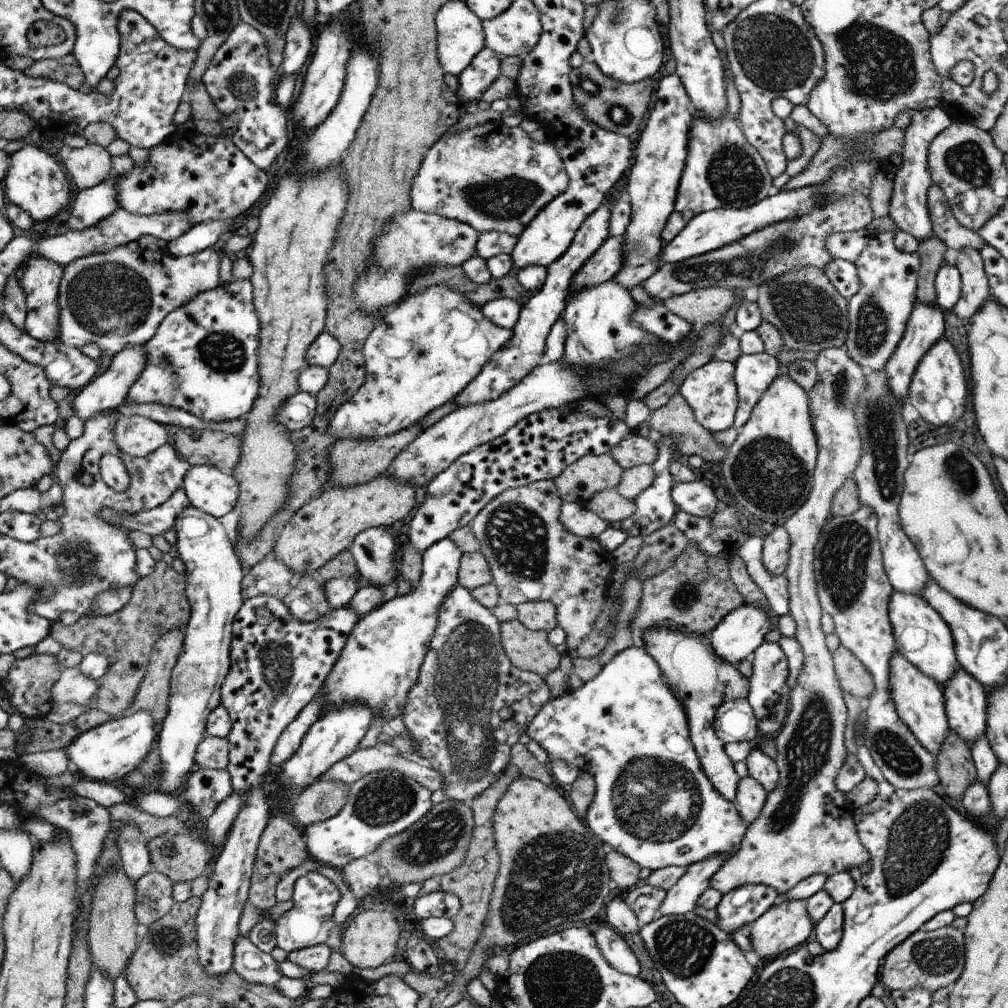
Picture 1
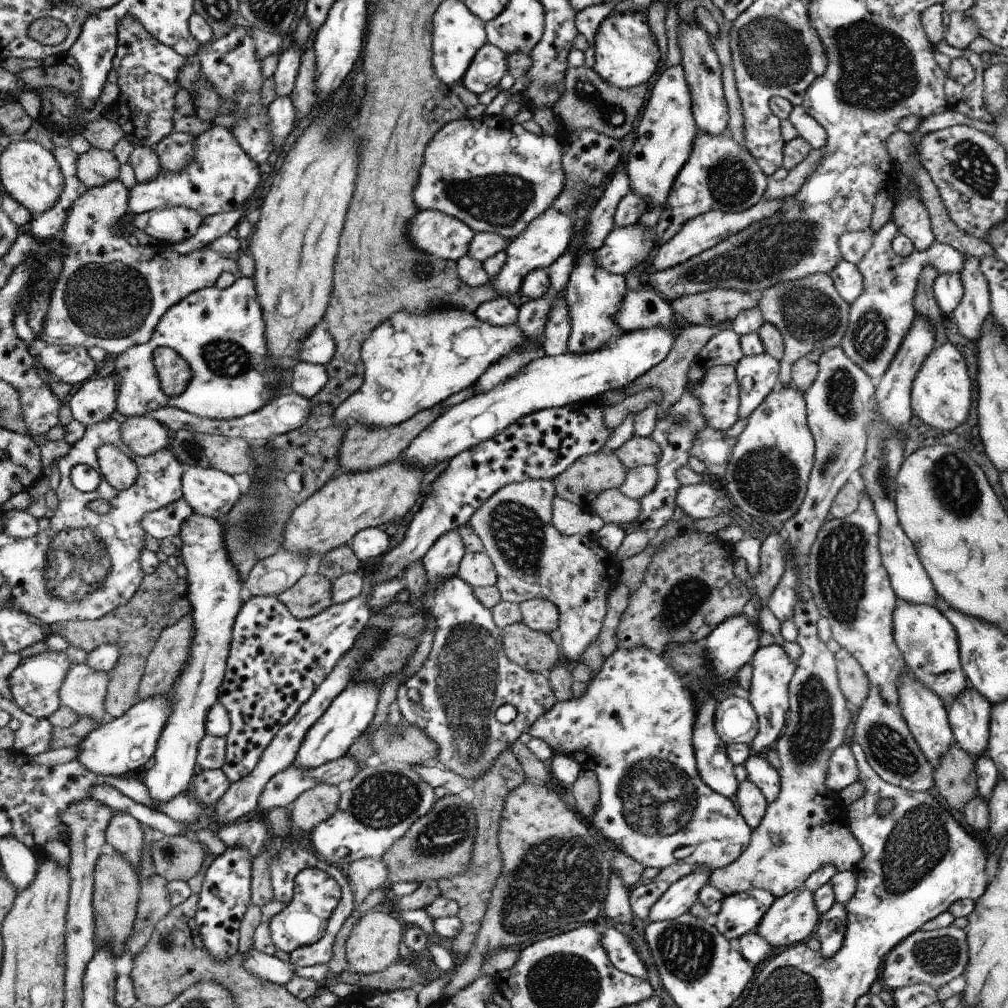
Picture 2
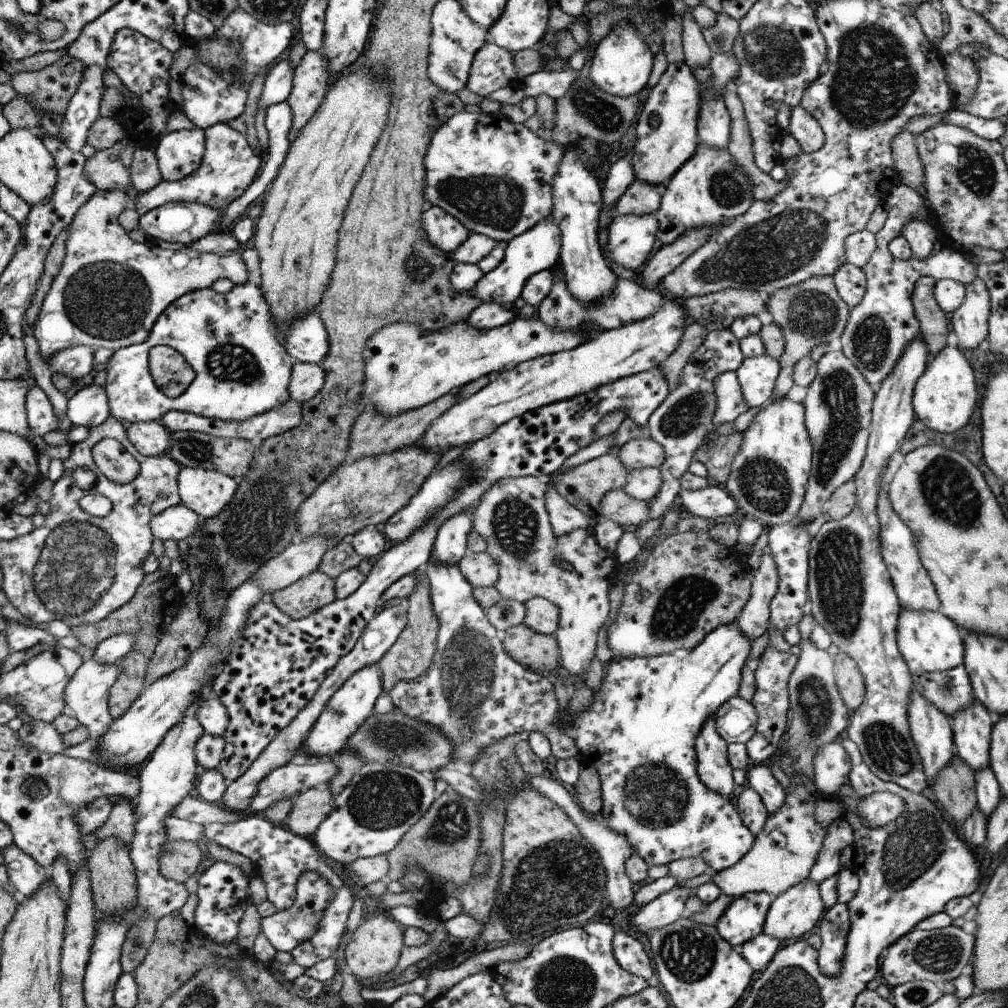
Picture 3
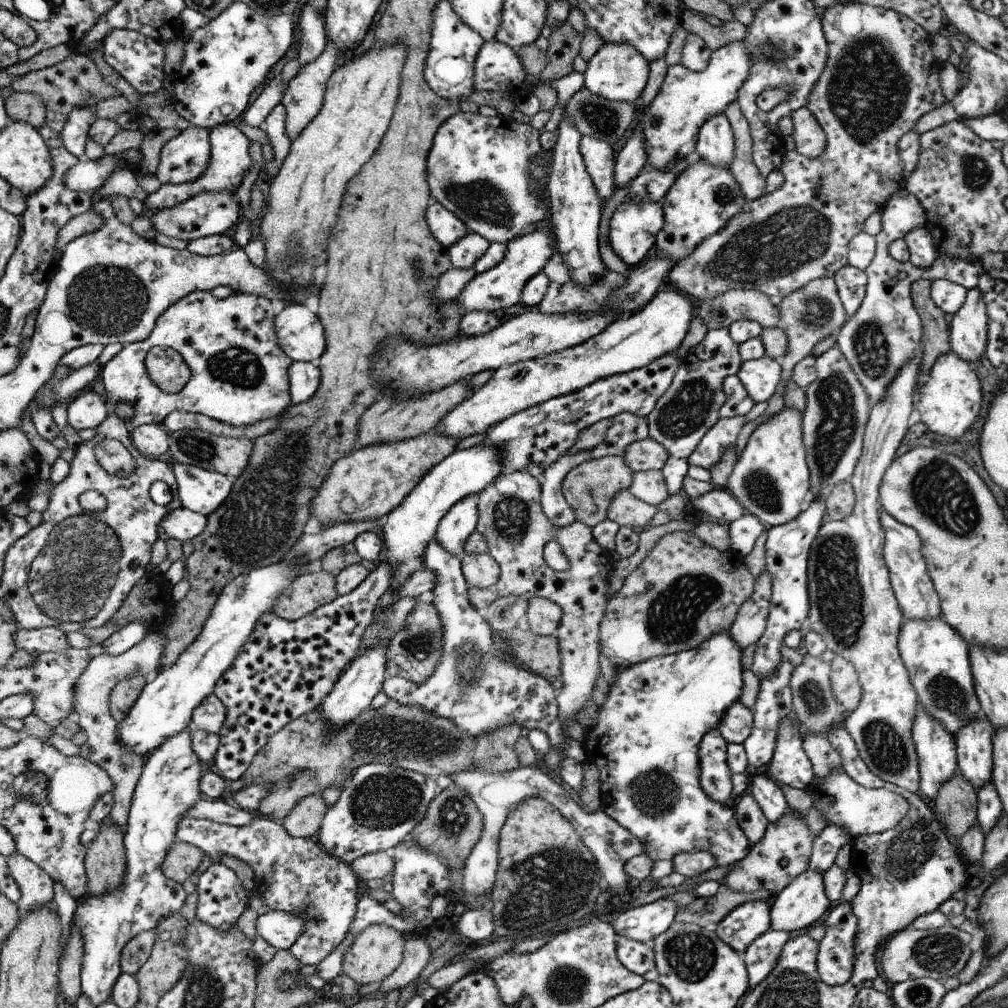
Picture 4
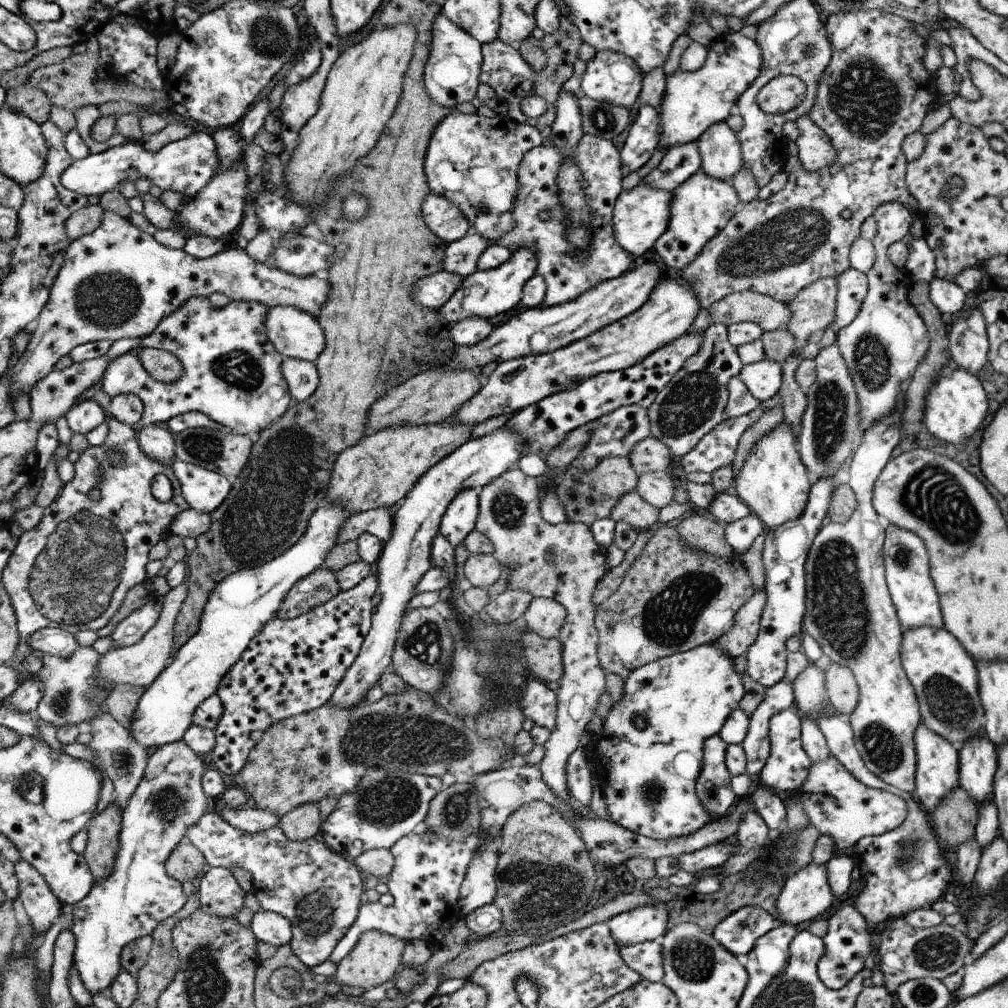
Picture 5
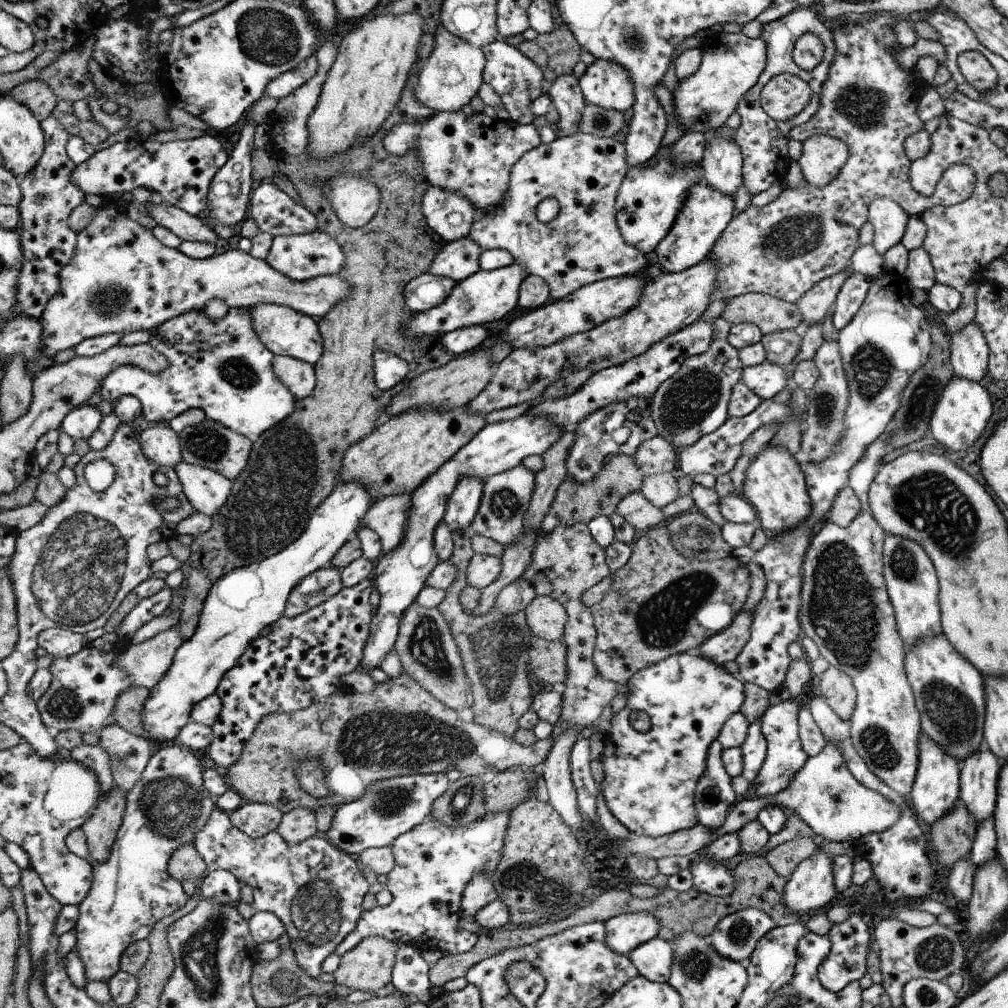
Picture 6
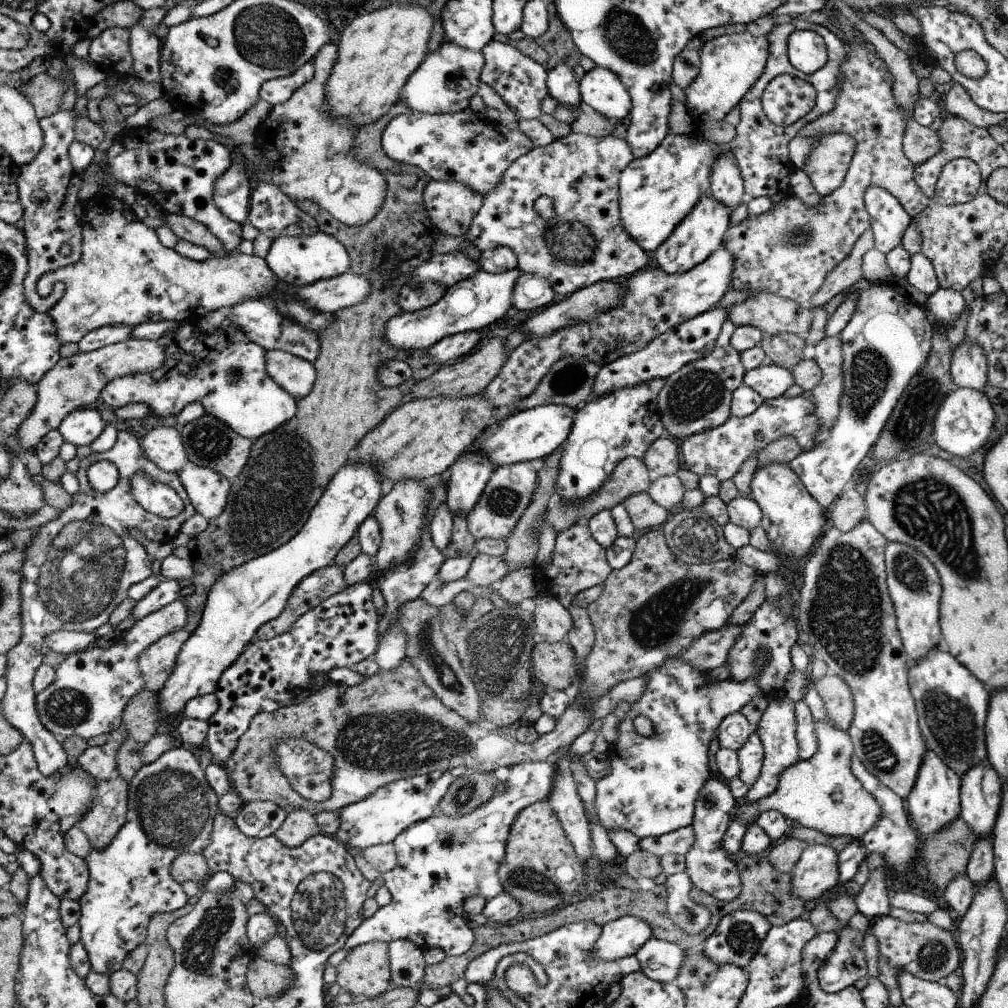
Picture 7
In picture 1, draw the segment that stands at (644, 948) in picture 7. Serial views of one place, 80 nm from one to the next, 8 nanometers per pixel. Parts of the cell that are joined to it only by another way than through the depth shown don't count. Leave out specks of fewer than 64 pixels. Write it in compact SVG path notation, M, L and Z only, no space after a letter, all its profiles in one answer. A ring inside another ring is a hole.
M593 926L592 932L604 960L624 974L640 977L641 966L638 958L628 946L626 940L612 928Z

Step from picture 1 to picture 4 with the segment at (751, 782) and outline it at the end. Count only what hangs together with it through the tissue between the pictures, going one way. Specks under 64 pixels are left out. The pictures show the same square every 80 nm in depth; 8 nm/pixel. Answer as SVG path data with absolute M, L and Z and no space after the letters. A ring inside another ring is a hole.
M750 793L744 794L742 800L738 802L734 818L738 820L738 826L742 828L750 846L754 846L762 840L762 836L766 834L770 824Z

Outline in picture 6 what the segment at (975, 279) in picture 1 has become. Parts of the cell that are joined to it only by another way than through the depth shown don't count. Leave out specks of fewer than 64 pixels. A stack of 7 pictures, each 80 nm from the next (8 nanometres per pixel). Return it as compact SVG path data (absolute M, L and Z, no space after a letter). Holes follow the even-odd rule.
M973 321L958 330L956 334L949 334L951 342L951 369L953 375L966 378L971 382L979 382L988 374L989 347L982 330Z

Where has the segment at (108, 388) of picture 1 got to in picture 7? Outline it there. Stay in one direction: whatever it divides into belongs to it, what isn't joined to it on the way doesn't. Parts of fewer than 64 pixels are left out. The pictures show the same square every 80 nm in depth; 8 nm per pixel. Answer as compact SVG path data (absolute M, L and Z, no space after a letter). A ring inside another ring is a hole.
M92 407L73 410L57 428L64 441L75 446L88 446L103 433L105 421L100 417L100 412Z

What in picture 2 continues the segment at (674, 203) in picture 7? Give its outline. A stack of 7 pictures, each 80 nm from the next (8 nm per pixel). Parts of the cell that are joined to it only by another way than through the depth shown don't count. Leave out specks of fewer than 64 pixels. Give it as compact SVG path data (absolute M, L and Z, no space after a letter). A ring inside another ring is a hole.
M640 222L631 226L614 228L599 250L594 251L594 260L610 274L626 275L640 264L651 260L655 234Z

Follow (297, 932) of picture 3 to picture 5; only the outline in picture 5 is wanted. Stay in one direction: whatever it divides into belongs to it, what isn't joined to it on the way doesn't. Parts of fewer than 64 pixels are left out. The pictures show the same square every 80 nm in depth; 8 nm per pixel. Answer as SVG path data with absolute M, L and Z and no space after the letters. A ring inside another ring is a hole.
M272 911L256 912L249 928L251 932L254 932L257 941L266 942L276 947L289 944L292 940L292 924L284 916Z

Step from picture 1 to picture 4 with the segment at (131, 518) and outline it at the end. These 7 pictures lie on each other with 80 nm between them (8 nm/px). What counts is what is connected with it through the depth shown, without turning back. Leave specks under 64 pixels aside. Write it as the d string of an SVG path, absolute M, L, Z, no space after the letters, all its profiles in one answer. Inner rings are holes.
M178 508L170 512L169 516L159 525L160 539L168 541L170 538L184 541L192 541L206 530L208 518L202 514L193 512L191 509Z

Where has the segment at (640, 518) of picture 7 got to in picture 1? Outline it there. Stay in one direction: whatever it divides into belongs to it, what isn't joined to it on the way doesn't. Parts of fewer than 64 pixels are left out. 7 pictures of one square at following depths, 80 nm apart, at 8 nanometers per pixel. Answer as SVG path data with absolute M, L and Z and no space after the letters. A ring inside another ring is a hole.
M616 488L596 493L588 500L586 507L613 526L629 519L636 510L634 501L623 497Z

